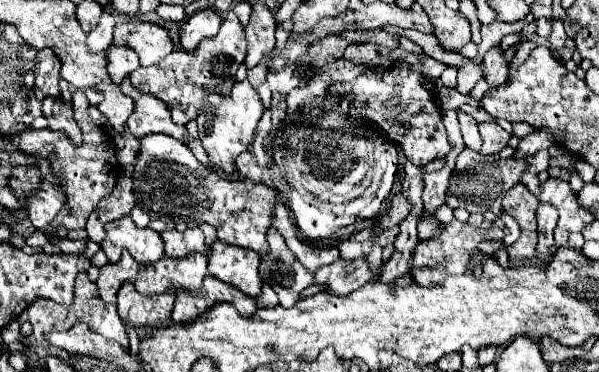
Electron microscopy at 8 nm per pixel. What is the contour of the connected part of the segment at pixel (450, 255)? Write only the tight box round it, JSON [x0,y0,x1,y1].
[413,221,505,285]

